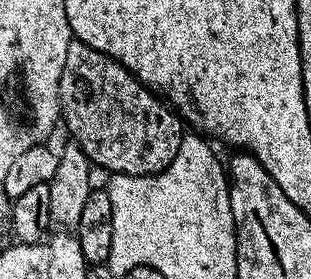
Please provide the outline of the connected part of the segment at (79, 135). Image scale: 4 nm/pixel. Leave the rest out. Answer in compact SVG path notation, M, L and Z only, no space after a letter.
M72 38L65 53L65 69L61 69L59 114L62 126L67 126L70 138L85 153L96 168L104 167L111 175L156 175L177 157L185 134L185 124L178 111L156 96L132 71L125 69L113 57Z

